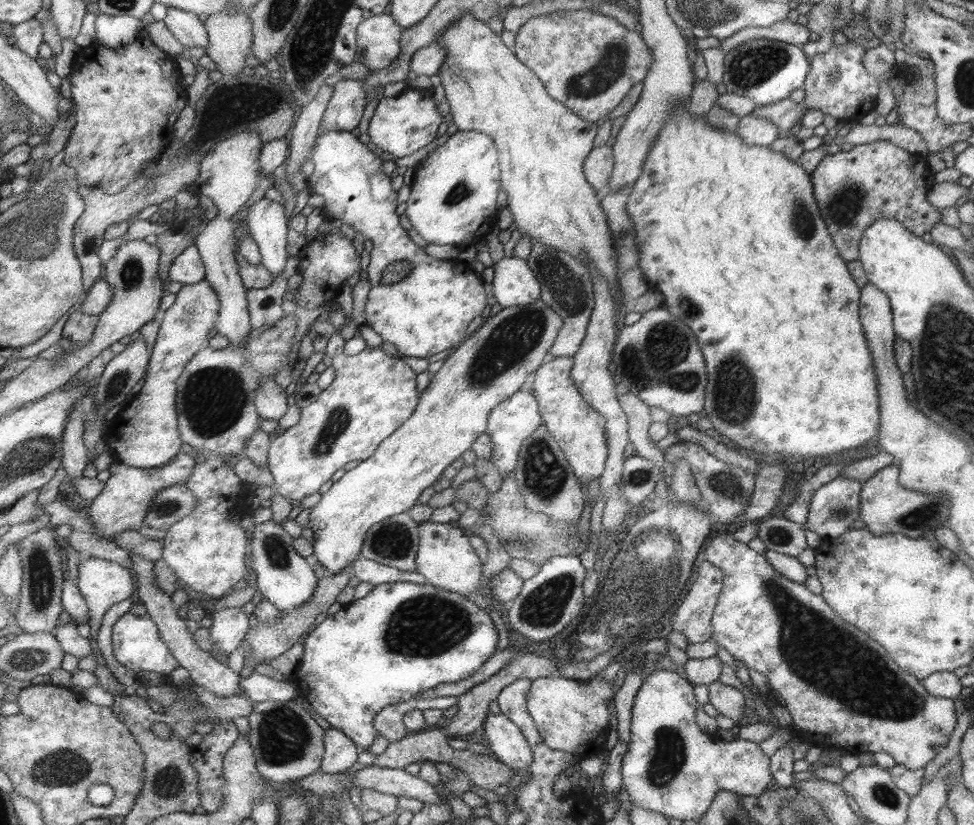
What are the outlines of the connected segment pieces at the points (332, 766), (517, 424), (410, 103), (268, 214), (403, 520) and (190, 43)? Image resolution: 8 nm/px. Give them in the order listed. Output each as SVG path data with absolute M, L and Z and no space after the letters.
M330 728L325 730L325 756L321 773L345 773L358 760L356 744L343 731Z
M520 389L493 410L489 416L487 433L492 437L496 449L490 461L494 463L504 480L508 473L514 472L517 468L521 446L526 438L530 437L542 424L544 424L544 419L541 417L540 403L537 401L536 395L528 390Z
M432 88L406 89L398 97L382 97L370 109L368 136L373 147L394 156L394 160L410 156L422 146L436 139L436 130L442 124L442 113L438 110Z
M264 196L254 201L243 216L247 221L248 234L259 246L262 255L261 265L275 278L281 276L287 265L288 220L282 205Z
M408 511L386 518L369 531L361 557L403 572L416 572L418 526Z
M168 8L163 22L187 51L196 47L204 48L205 52L209 49L209 30L204 24L204 17L190 11Z

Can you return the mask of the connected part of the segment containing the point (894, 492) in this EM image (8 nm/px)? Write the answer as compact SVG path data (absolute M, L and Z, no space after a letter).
M897 463L881 468L872 478L864 482L860 493L860 527L874 535L908 534L910 538L926 538L938 527L949 522L948 498L942 494L920 494L901 486L901 467Z

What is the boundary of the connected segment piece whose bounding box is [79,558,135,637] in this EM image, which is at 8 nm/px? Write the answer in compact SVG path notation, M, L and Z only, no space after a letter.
M104 558L91 559L82 563L79 572L81 573L79 585L90 605L90 620L88 621L90 626L94 628L94 634L92 634L92 637L94 637L99 633L101 626L104 626L106 614L116 604L120 604L120 602L124 602L126 598L132 596L135 578L132 578L132 574L126 570L126 566L122 566L118 562L110 562Z

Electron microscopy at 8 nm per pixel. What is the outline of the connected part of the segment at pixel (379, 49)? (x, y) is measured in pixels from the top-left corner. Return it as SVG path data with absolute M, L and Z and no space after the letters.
M389 12L368 18L357 30L358 62L371 73L394 64L401 54L403 32Z

